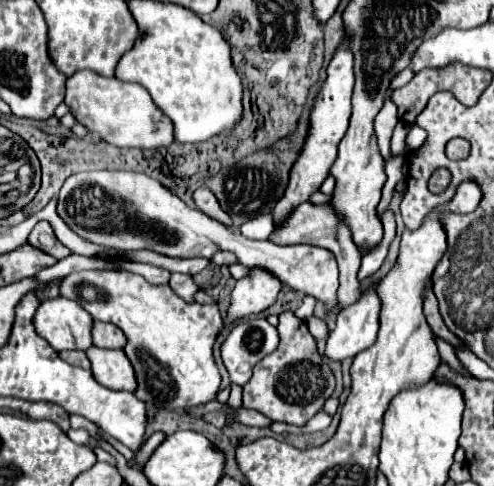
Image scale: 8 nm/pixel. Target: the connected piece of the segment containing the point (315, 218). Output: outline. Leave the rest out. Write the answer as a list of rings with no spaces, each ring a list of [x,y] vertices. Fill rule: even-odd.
[[[303,202],[301,206],[297,206],[297,210],[293,210],[293,214],[289,214],[289,218],[285,218],[285,222],[281,226],[275,226],[275,230],[271,232],[269,240],[273,240],[275,244],[309,244],[309,246],[319,246],[329,250],[339,266],[339,290],[337,290],[337,298],[339,298],[339,306],[351,306],[355,300],[361,298],[363,288],[357,280],[357,270],[361,264],[361,252],[355,248],[349,230],[345,230],[345,226],[339,222],[339,218],[335,216],[335,212],[331,210],[331,206],[315,206],[311,202]]]

